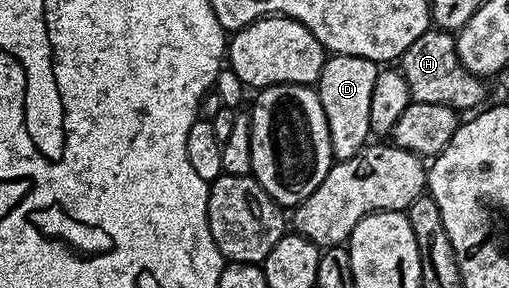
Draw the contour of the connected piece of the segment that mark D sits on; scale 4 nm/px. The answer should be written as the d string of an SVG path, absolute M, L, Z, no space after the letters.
M327 55L316 81L320 106L324 106L324 118L328 122L328 134L335 161L352 158L366 147L371 139L368 113L372 107L372 86L376 86L380 68L375 61L363 56Z

